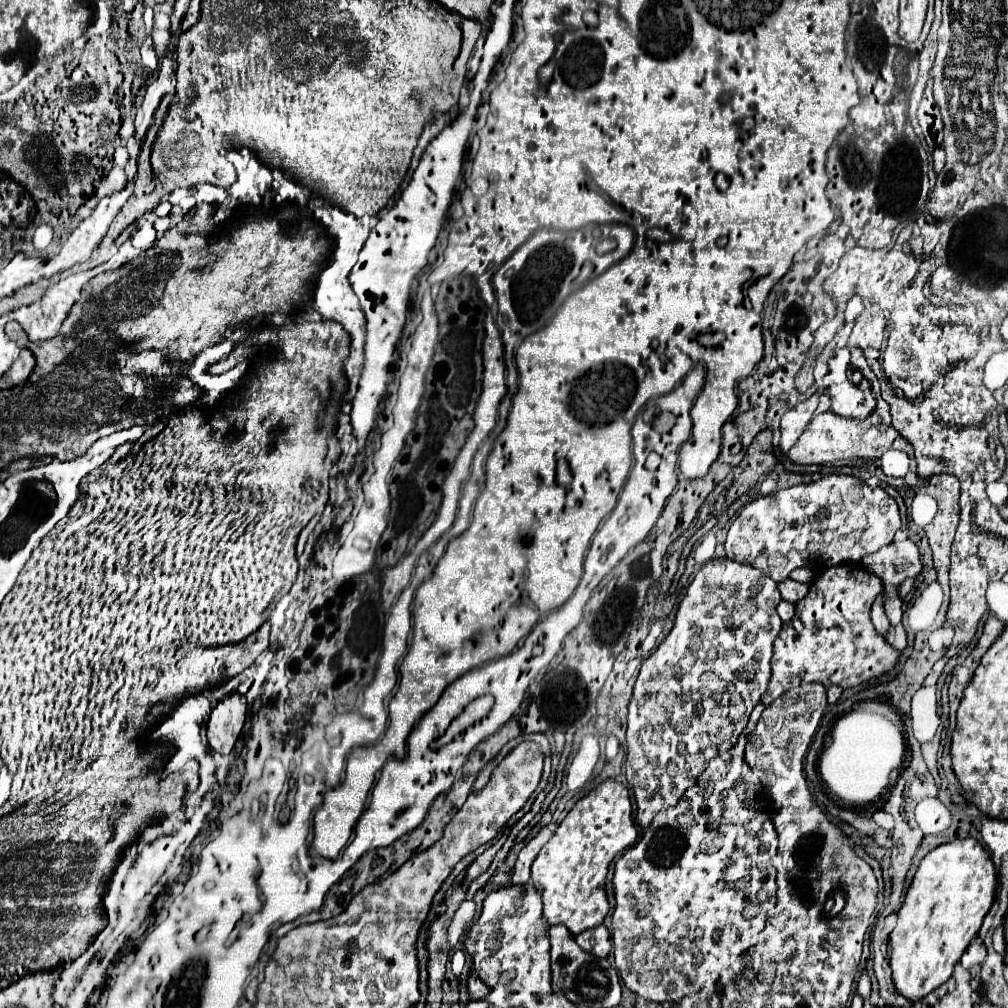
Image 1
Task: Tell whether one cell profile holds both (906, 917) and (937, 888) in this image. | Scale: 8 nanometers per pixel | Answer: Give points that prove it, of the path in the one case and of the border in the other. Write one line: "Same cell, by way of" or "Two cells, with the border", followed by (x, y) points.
Same cell, by way of (923, 905)

